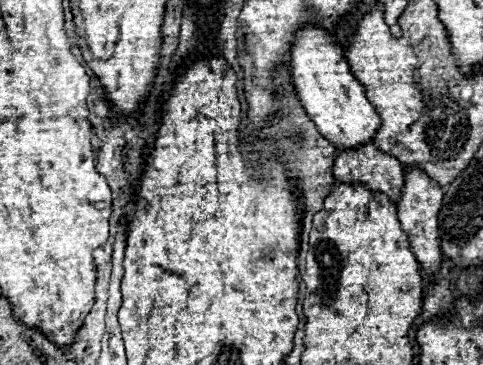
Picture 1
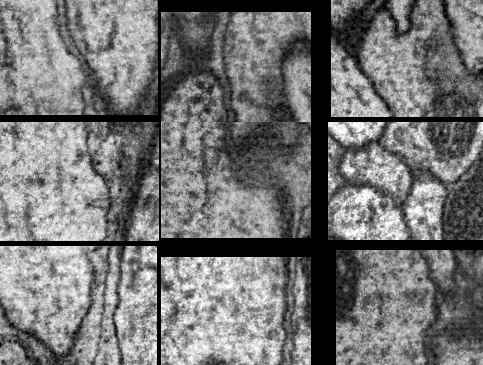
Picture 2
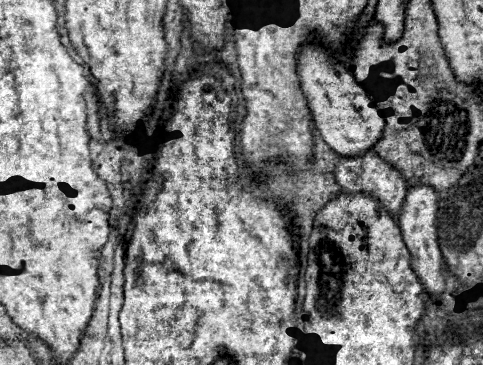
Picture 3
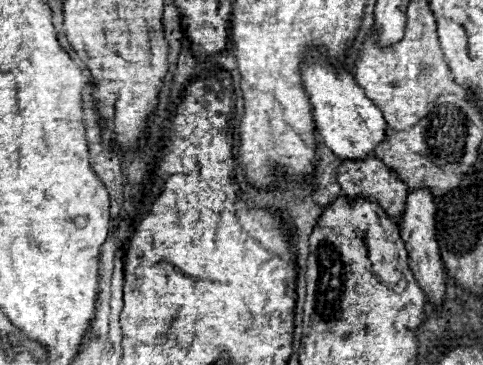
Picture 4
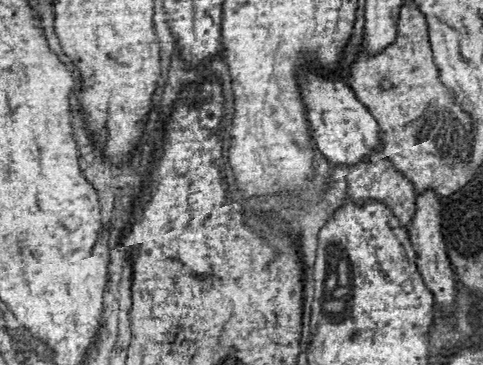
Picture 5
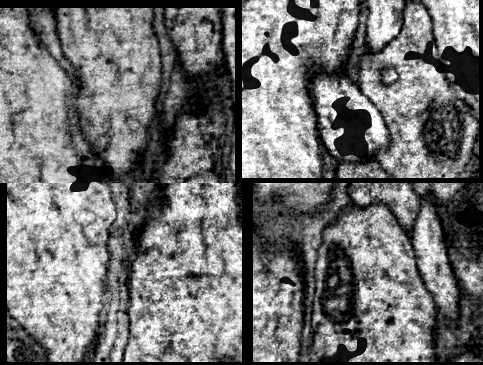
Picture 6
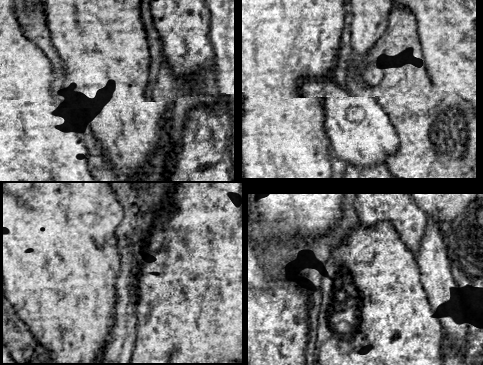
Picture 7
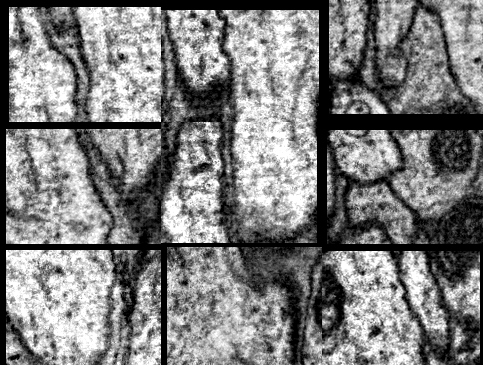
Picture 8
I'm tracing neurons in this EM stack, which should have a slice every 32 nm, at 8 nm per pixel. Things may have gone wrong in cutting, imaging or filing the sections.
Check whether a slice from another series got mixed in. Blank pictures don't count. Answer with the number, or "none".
none

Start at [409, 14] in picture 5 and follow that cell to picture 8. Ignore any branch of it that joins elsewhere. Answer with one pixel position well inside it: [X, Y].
[442, 153]

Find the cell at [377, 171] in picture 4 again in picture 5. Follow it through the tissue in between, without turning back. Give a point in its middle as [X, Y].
[379, 180]

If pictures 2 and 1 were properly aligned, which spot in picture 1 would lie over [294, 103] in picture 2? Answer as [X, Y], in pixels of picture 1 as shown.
[306, 91]

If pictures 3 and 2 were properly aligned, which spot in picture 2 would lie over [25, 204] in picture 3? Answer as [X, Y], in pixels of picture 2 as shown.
[23, 201]

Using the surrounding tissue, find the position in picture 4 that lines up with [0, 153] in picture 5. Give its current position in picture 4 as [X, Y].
[8, 151]

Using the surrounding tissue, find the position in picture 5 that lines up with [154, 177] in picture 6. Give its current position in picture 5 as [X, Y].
[152, 172]

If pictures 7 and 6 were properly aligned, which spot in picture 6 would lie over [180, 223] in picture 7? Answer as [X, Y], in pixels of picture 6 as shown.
[172, 221]

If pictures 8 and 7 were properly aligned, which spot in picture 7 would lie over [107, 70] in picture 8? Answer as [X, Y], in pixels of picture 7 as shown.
[79, 61]

